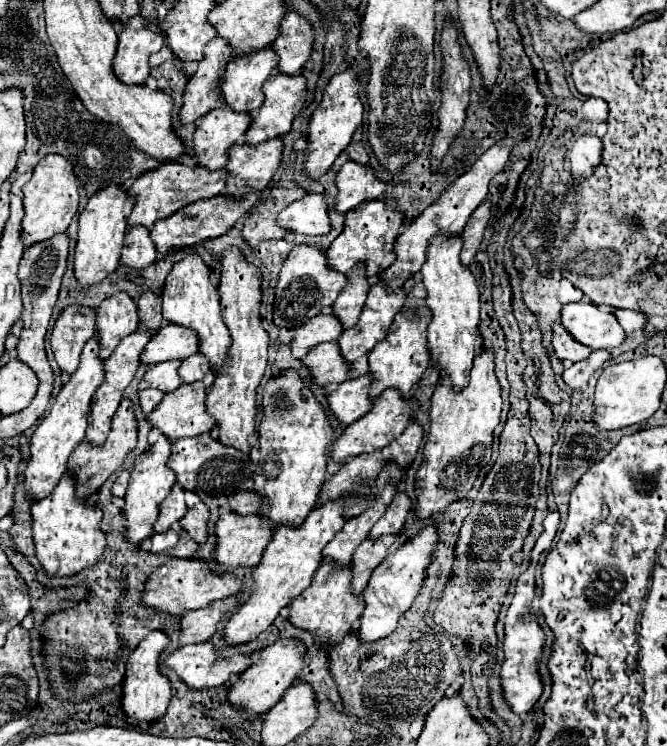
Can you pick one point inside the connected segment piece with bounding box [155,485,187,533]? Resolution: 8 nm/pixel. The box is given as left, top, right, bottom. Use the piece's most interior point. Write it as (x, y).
(174, 508)

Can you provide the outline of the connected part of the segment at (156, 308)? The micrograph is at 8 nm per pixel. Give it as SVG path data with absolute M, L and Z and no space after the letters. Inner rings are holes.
M145 291L141 299L137 299L139 309L139 327L145 325L151 333L161 327L161 297L153 291Z

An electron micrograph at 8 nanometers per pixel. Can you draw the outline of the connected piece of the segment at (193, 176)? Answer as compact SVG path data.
M163 163L153 171L143 173L141 177L135 179L135 183L129 189L129 195L135 199L133 213L127 219L127 227L143 225L153 229L155 221L171 217L175 211L181 207L195 203L199 199L209 199L215 195L221 195L225 189L225 169L221 171L205 171L205 167L185 167L177 163Z

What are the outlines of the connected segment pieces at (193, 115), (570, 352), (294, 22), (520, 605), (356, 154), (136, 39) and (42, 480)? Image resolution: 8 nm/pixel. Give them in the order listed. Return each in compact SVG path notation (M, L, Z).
M215 37L203 51L203 59L183 91L183 107L179 111L179 121L183 125L195 123L211 109L217 109L217 105L223 105L221 91L217 91L217 79L231 59L229 45L225 45L221 37Z
M553 323L553 339L551 339L551 345L555 349L555 355L561 359L561 361L571 361L571 363L577 363L577 361L583 361L591 349L589 347L581 347L575 339L569 339L569 333L561 327L561 323Z
M291 11L285 13L279 25L279 35L271 43L271 47L279 57L279 63L277 63L279 73L297 75L313 49L311 23L297 13L291 13Z
M553 511L545 517L545 531L541 533L541 537L537 539L535 547L533 547L533 555L531 555L531 565L525 573L519 575L517 585L515 585L515 597L507 609L507 617L505 617L505 639L503 639L503 651L505 651L505 661L501 665L501 689L503 689L503 697L507 701L507 705L511 707L511 711L515 715L525 715L533 709L535 701L539 699L543 685L537 673L537 659L541 659L541 651L543 651L543 643L545 643L545 635L541 631L541 627L537 625L535 615L529 611L529 605L535 597L535 567L537 567L537 559L539 555L549 549L549 545L553 543L553 537L557 533L559 527L559 513Z
M357 131L357 133L353 135L351 145L345 147L345 153L349 155L351 161L361 163L361 165L367 165L367 161L369 161L369 153L367 153L367 149L365 149L365 143L363 143L363 135L361 135L361 131Z
M123 29L119 35L117 53L113 59L113 73L121 83L141 85L149 77L147 59L163 47L163 37L153 31Z
M95 337L85 345L81 353L81 363L79 369L71 375L69 383L59 391L49 415L41 421L41 425L35 429L31 435L31 445L29 445L29 459L27 467L23 473L23 483L25 483L25 495L29 501L41 501L45 495L49 495L63 473L67 471L67 457L71 451L85 439L85 429L87 429L87 417L89 417L89 403L97 387L101 385L103 377L103 361L97 359L97 341Z

